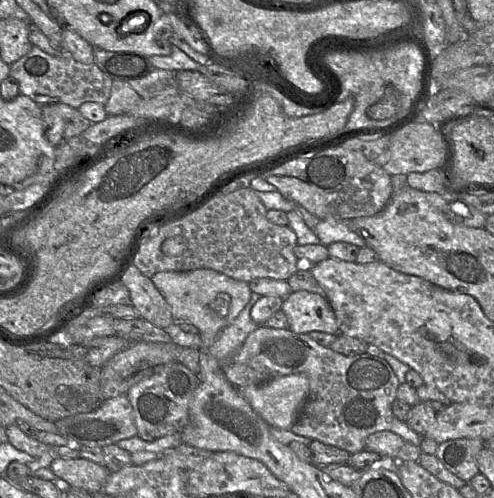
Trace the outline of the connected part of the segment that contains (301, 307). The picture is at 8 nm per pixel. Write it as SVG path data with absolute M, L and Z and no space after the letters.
M308 291L292 292L284 299L281 311L288 319L288 328L297 334L320 331L340 334L335 313L328 300Z

